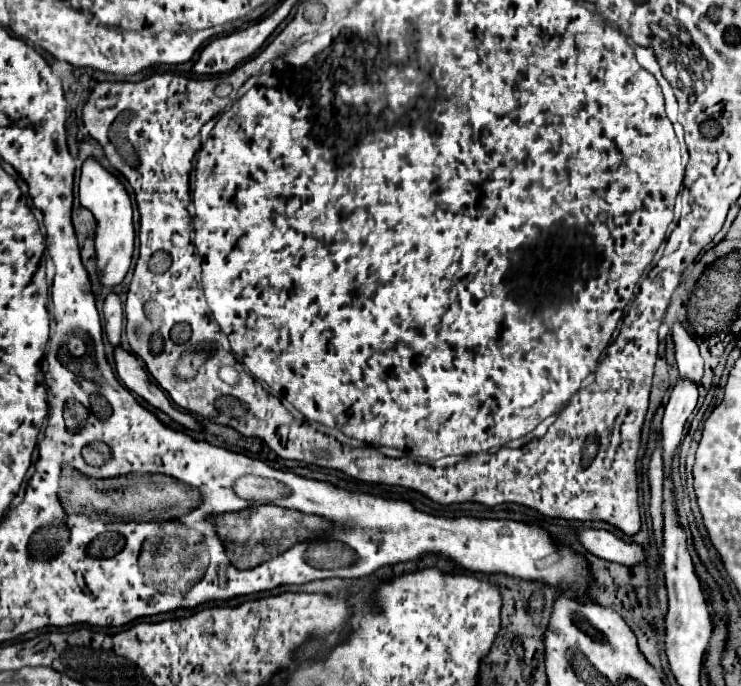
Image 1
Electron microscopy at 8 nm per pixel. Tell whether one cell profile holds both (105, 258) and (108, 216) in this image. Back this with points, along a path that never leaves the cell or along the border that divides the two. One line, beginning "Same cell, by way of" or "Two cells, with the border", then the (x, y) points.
Same cell, by way of (109, 237)

